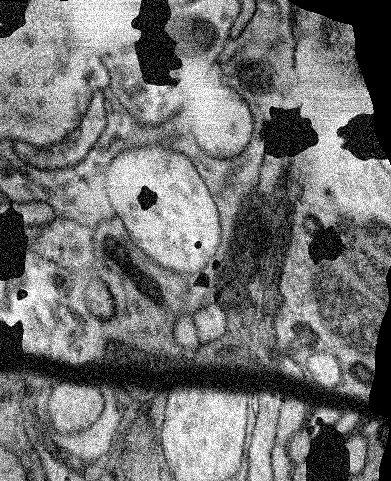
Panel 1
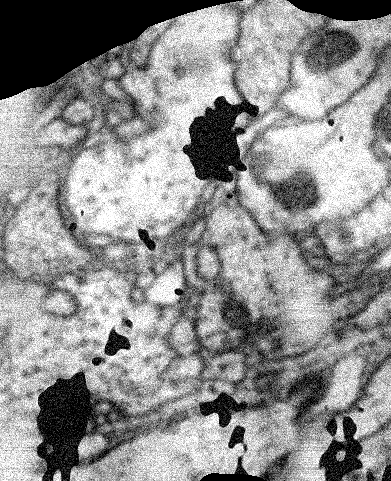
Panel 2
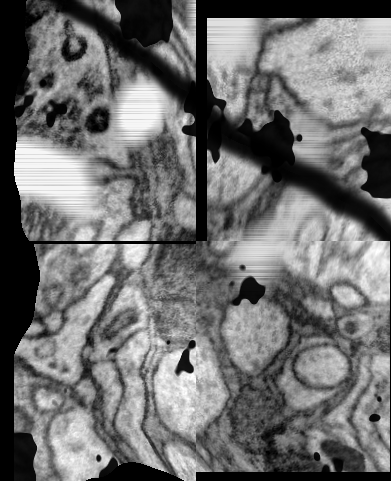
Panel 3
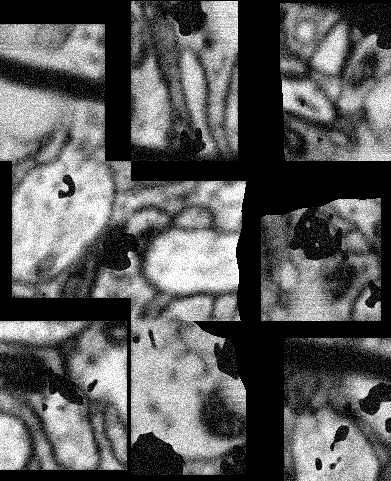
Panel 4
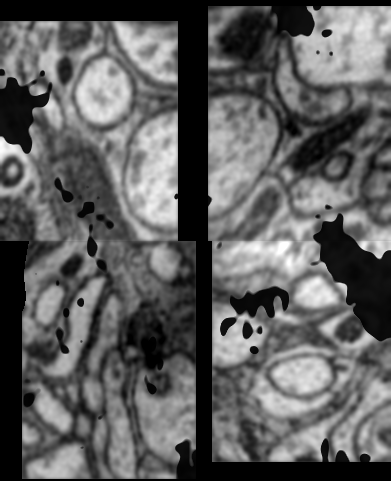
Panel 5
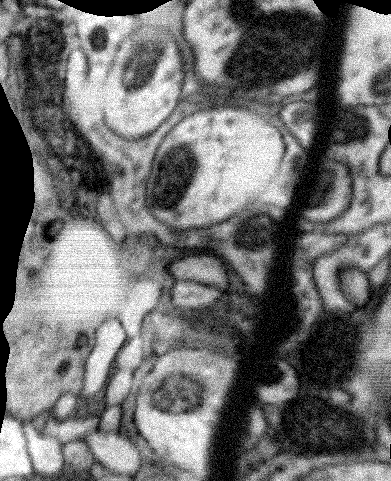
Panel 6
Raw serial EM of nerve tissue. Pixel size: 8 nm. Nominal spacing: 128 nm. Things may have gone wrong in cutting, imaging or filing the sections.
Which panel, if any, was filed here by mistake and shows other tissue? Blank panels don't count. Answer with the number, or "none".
2

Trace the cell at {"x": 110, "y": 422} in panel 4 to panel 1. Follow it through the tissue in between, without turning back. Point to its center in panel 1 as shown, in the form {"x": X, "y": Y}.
{"x": 67, "y": 154}

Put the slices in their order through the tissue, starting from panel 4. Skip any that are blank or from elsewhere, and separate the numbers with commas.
4, 3, 1, 5, 6

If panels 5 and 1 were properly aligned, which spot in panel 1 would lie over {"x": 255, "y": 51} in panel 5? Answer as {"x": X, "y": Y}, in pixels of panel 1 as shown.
{"x": 128, "y": 90}

